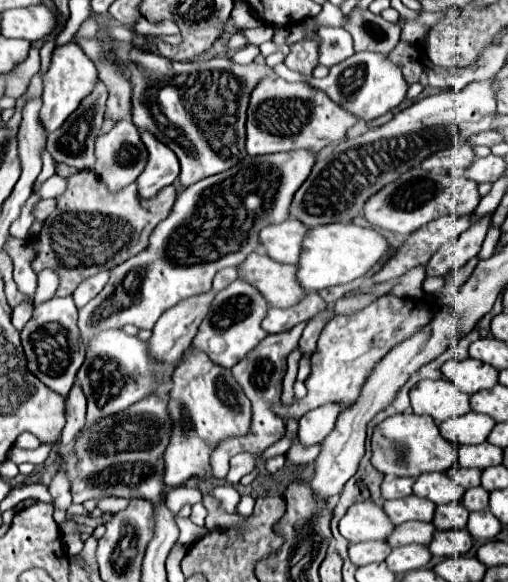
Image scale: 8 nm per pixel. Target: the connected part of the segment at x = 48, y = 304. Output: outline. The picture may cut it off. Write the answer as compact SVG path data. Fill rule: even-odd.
M54 297L34 307L32 319L24 325L20 337L28 361L28 371L38 377L48 389L66 397L74 385L74 377L84 361L80 331L76 327L78 309L72 297Z

